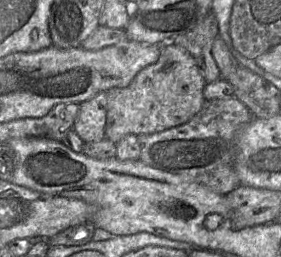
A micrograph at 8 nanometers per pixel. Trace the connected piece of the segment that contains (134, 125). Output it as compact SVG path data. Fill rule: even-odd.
M173 42L161 45L160 56L156 63L142 69L127 87L112 88L107 91L105 138L117 144L129 134L148 135L187 123L205 103L203 91L206 84L196 61L186 50L176 46Z

